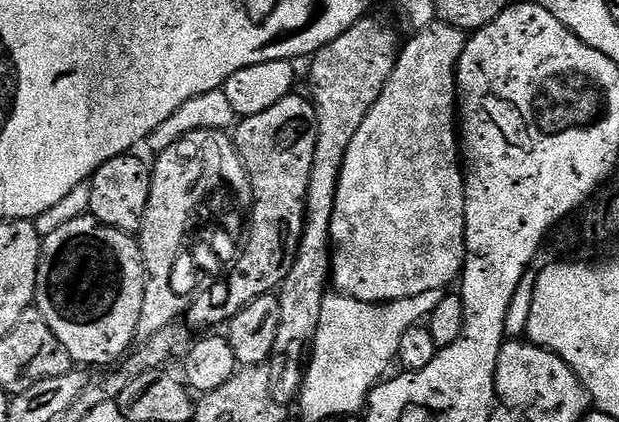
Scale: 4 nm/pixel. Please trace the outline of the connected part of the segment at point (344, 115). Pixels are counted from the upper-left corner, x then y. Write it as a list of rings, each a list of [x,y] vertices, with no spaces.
[[[358,20],[341,38],[327,44],[310,57],[311,92],[309,99],[315,106],[317,146],[313,150],[313,170],[309,172],[307,213],[303,216],[303,233],[297,246],[297,258],[285,274],[285,282],[277,289],[281,306],[281,326],[277,326],[277,342],[273,342],[269,371],[272,400],[284,406],[298,397],[303,387],[305,357],[314,341],[321,322],[323,297],[329,292],[331,277],[331,223],[333,206],[337,202],[337,186],[353,134],[361,130],[365,114],[373,110],[385,82],[393,74],[399,60],[401,39],[387,24],[379,20]]]

